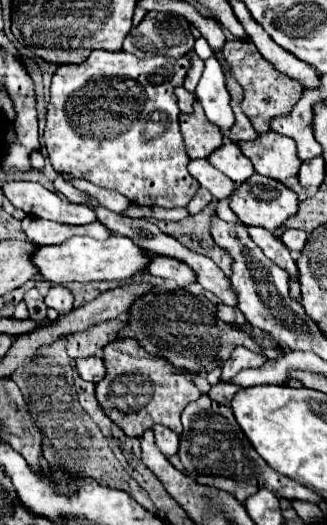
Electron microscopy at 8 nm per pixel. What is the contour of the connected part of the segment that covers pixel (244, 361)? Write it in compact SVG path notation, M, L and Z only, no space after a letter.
M236 347L230 355L230 359L224 363L222 369L222 379L228 381L232 375L236 375L240 369L244 367L262 367L268 361L268 357L264 353L254 353L246 347Z

